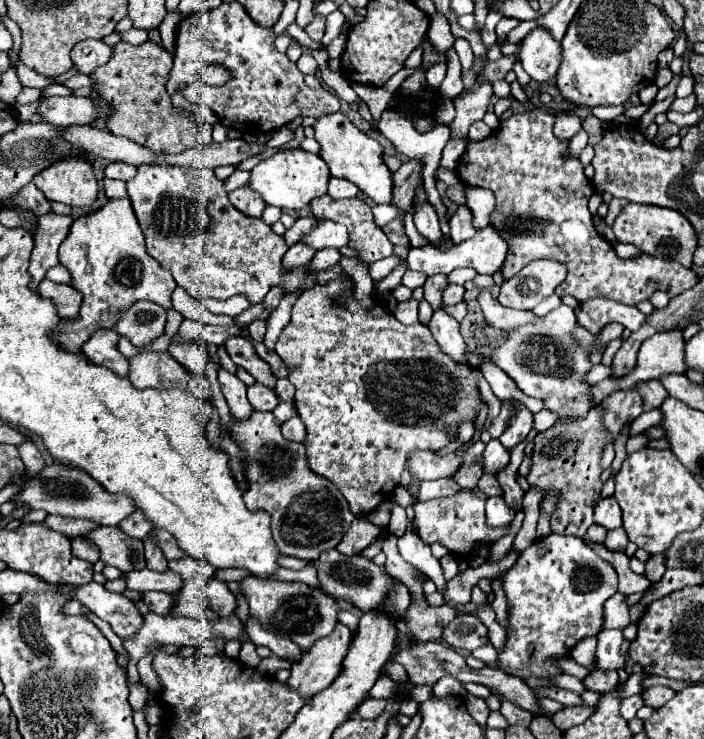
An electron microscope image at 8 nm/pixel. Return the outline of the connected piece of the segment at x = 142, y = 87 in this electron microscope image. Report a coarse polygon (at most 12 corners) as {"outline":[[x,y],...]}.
{"outline":[[121,42],[91,74],[109,132],[153,152],[197,144],[165,90],[171,54]]}

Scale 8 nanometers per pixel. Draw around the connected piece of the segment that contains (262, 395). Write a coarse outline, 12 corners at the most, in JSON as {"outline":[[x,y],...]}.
{"outline":[[259,382],[247,388],[253,410],[271,412],[275,392]]}

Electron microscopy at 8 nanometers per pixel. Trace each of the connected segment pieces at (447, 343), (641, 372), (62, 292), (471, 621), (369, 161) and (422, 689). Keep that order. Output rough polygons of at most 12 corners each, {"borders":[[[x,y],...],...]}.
{"borders":[[[437,310],[429,330],[455,364],[465,364],[459,322]],[[661,332],[641,344],[637,364],[621,378],[591,388],[599,402],[613,390],[683,374],[681,332]],[[41,280],[39,296],[51,300],[61,318],[78,318],[81,294],[69,284]],[[457,614],[443,628],[443,642],[475,650],[487,642],[477,616]],[[343,112],[313,130],[333,178],[391,204],[383,146]],[[416,685],[411,697],[421,704],[432,695],[432,687]]]}

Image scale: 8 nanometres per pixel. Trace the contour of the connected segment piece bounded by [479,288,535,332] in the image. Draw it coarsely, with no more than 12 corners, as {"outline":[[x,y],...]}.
{"outline":[[479,288],[487,322],[511,332],[535,318],[533,312],[497,304],[489,288]]}

